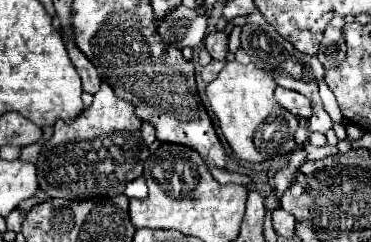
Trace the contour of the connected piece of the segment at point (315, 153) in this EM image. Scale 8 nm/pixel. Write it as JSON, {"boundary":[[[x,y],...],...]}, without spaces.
{"boundary":[[[305,144],[303,146],[303,150],[305,150],[305,154],[307,154],[307,160],[321,160],[321,158],[325,158],[325,156],[329,156],[329,154],[337,154],[337,148],[335,146],[323,146],[323,148],[317,148],[317,146],[313,146],[313,144]]]}

